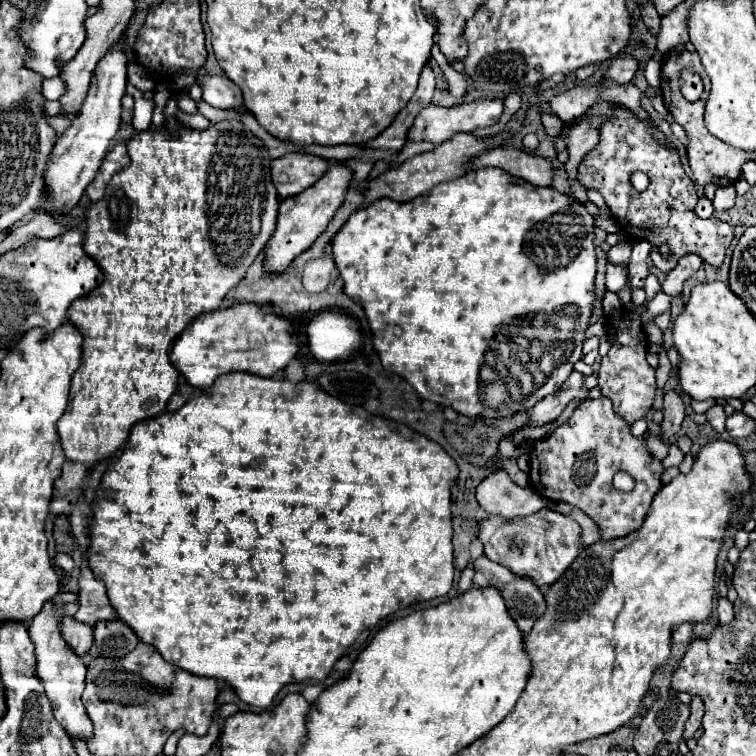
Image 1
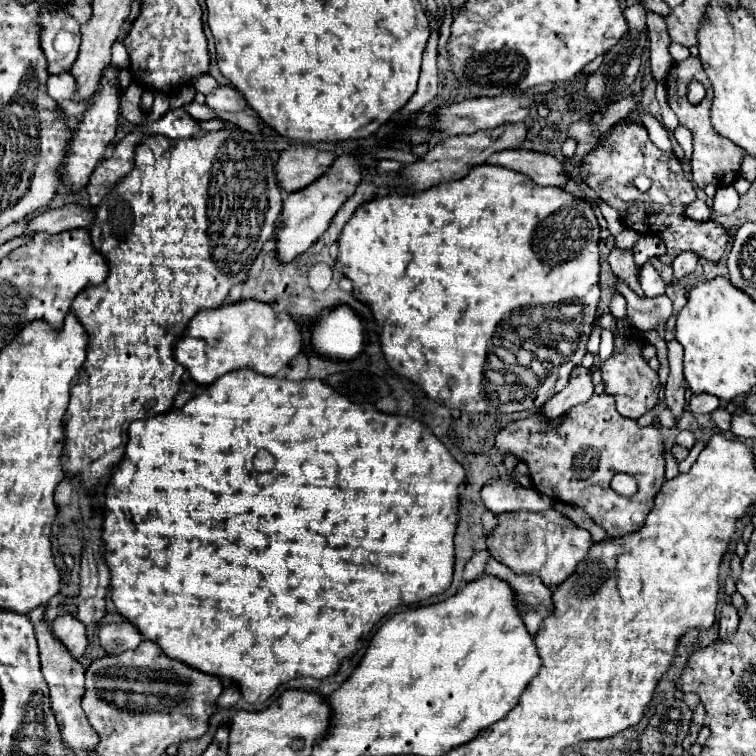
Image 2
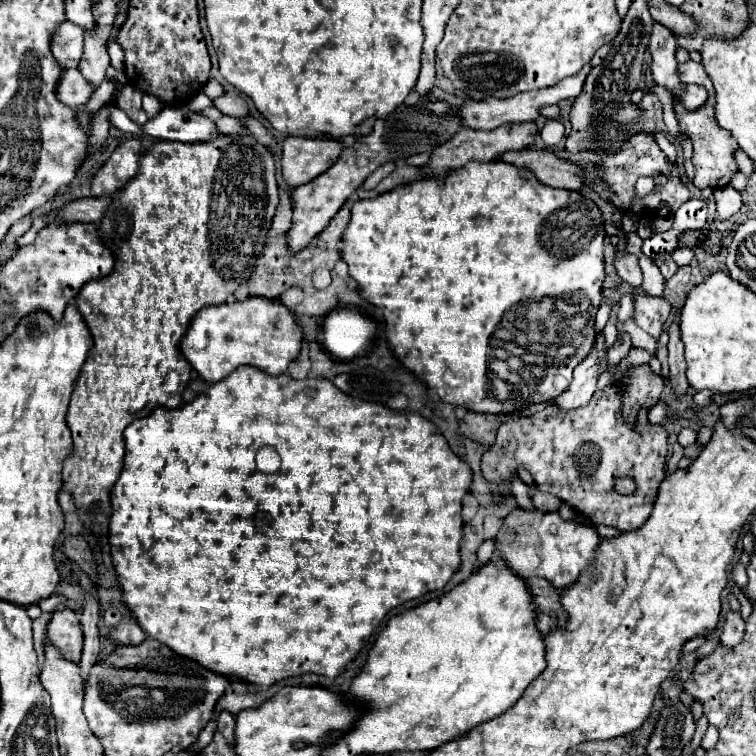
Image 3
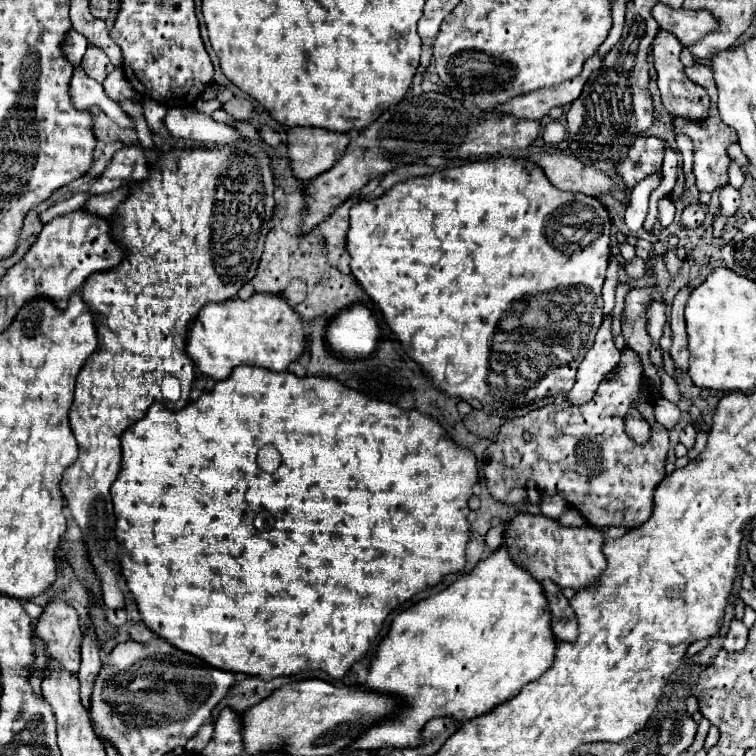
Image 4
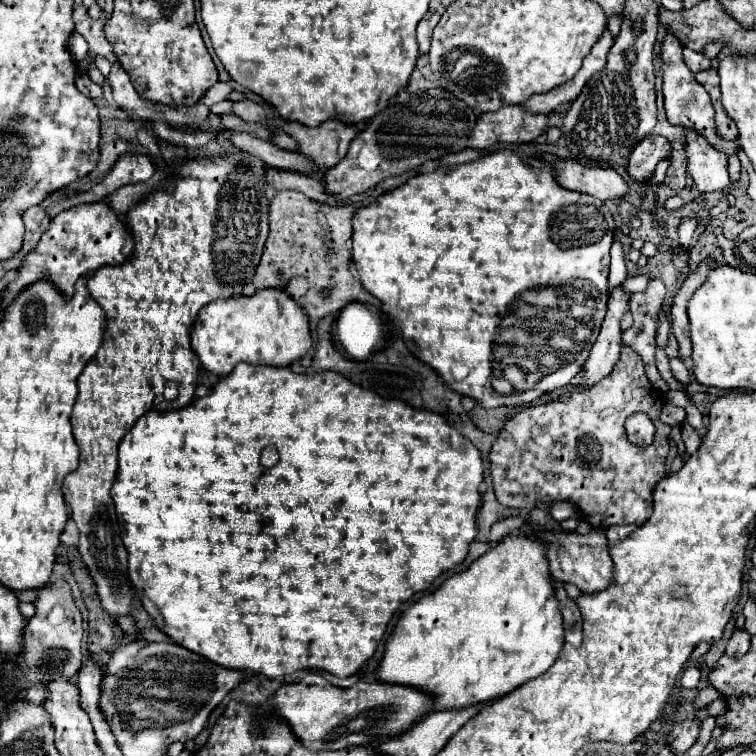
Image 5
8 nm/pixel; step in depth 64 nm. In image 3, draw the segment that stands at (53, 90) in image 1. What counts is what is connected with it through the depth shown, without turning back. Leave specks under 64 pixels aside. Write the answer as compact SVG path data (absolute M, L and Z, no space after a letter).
M78 68L66 70L60 78L62 80L56 88L56 96L58 96L58 100L62 100L70 108L82 106L88 100L88 96L91 96L96 89L91 84L86 84L86 80L82 80Z

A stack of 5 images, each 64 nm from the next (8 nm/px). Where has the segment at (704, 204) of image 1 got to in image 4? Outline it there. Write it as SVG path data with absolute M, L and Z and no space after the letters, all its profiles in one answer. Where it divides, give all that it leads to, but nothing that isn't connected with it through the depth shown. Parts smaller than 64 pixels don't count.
M694 202L694 204L688 204L684 210L682 210L682 216L680 216L680 226L682 230L690 230L690 228L698 228L704 220L704 206L700 202Z

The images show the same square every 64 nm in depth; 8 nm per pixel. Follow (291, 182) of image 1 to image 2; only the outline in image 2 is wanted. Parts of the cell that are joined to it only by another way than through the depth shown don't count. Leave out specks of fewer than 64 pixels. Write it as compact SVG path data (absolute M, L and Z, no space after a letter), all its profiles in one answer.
M292 144L276 162L276 180L286 192L296 192L318 180L332 164L332 152L320 152L312 146Z

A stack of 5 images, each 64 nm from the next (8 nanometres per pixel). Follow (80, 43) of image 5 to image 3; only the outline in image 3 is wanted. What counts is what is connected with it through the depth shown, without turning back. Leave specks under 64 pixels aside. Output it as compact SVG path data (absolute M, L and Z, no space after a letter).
M64 20L64 24L56 28L50 40L52 56L56 58L58 66L64 70L78 66L82 46L84 46L84 30L68 20Z

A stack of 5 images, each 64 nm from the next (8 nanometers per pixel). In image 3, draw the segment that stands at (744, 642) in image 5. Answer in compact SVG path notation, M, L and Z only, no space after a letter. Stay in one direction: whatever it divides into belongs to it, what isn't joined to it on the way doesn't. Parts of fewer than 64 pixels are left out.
M726 612L726 620L724 620L724 628L720 634L720 642L724 646L736 646L742 640L742 632L744 632L744 620L740 616L740 612Z

